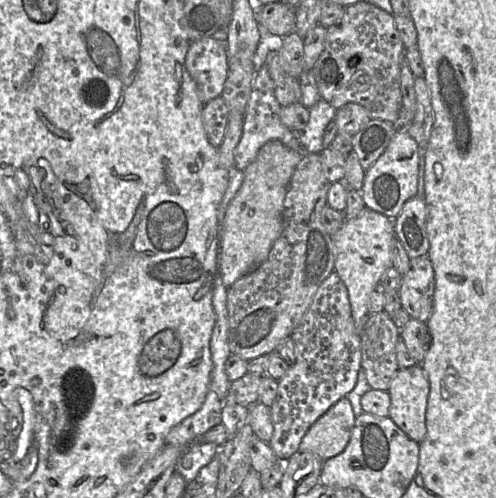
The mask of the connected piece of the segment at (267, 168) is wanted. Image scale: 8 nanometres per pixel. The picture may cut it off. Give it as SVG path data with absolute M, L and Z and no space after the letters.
M271 140L244 170L244 180L228 204L224 225L219 229L218 271L226 287L257 269L268 257L283 229L283 204L291 177L305 153Z

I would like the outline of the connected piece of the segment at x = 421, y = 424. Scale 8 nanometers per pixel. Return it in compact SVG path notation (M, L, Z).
M415 365L410 368L400 368L388 389L391 404L389 417L394 423L415 442L421 442L427 433L426 411L430 384L422 365Z

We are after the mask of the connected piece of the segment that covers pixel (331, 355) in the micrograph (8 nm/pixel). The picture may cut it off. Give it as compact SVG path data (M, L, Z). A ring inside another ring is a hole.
M336 271L322 282L313 300L291 335L296 347L296 361L278 381L277 396L270 407L274 431L270 442L275 455L286 462L299 450L309 428L339 399L347 396L356 385L361 368L361 337L351 314L348 290Z

